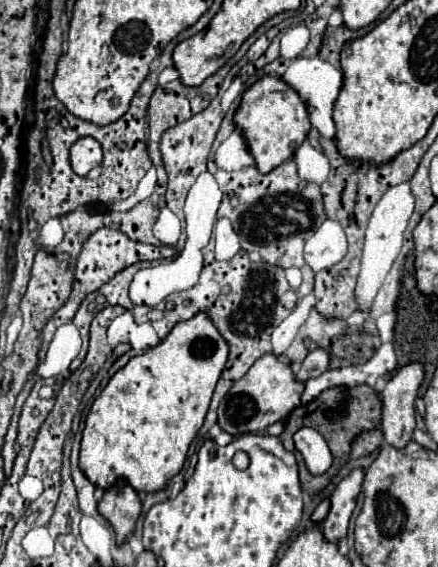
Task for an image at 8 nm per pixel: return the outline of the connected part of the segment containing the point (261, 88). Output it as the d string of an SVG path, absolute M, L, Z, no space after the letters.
M263 75L243 93L241 105L235 111L235 125L243 131L243 137L247 139L249 151L255 157L257 169L261 173L269 173L283 161L291 159L311 129L309 109L305 101L301 101L297 91L281 77L271 75Z

